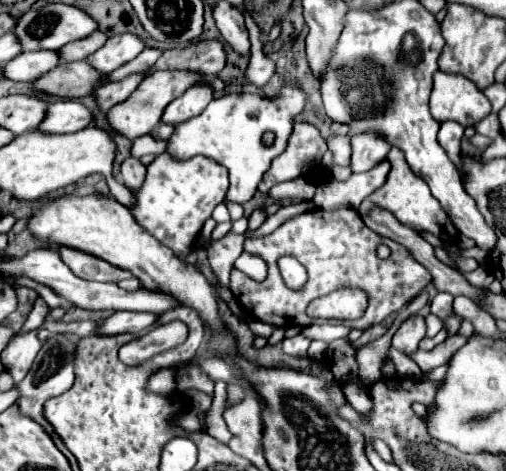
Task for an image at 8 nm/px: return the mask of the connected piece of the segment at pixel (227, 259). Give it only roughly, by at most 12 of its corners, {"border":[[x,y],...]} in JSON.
{"border":[[230,231],[207,248],[209,264],[221,285],[229,290],[235,259],[243,252],[243,234]]}

